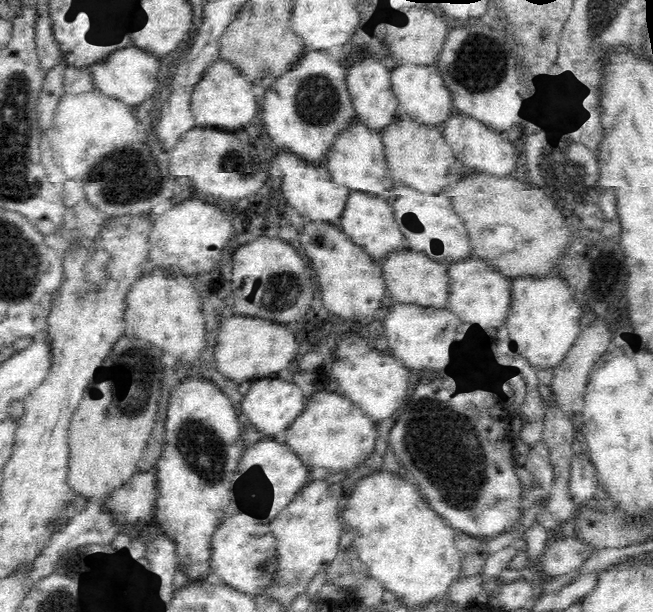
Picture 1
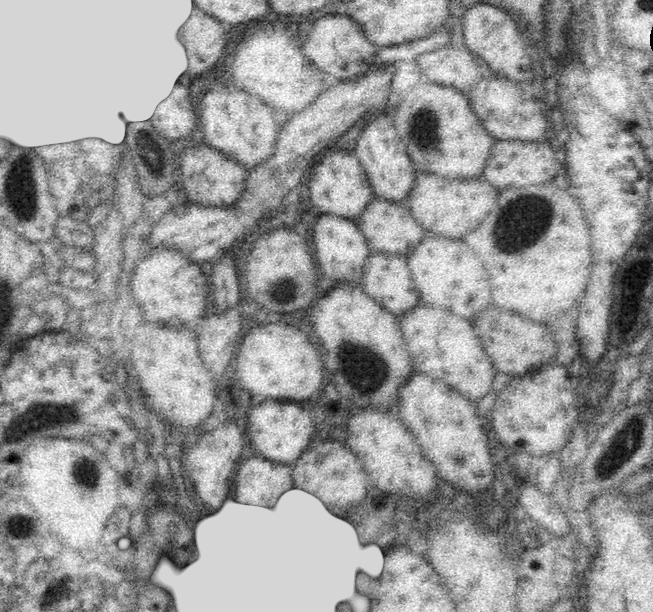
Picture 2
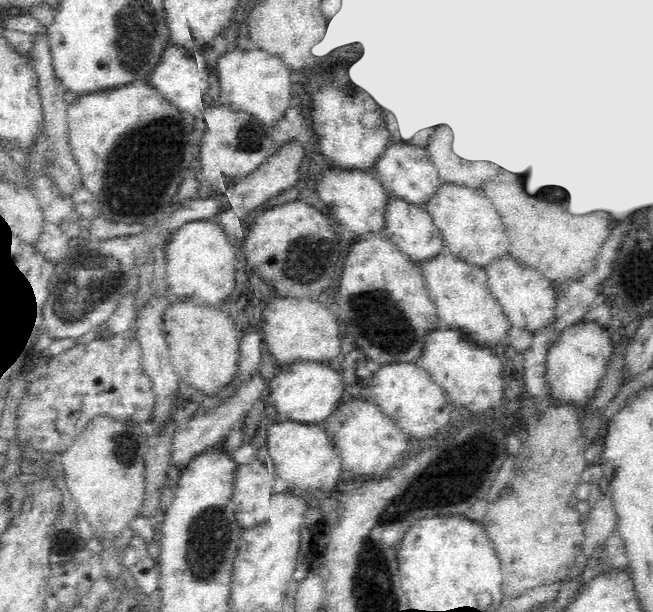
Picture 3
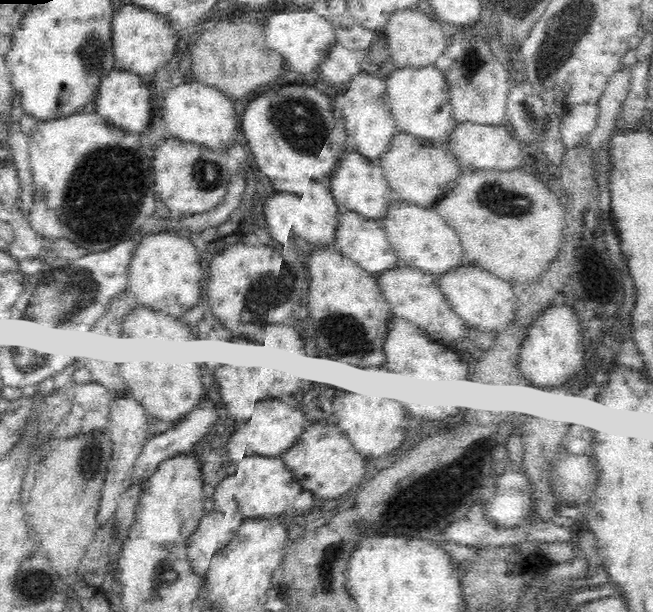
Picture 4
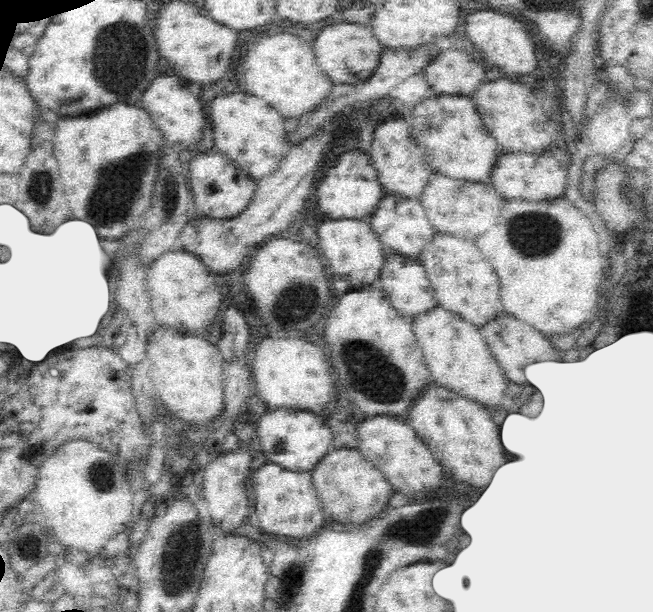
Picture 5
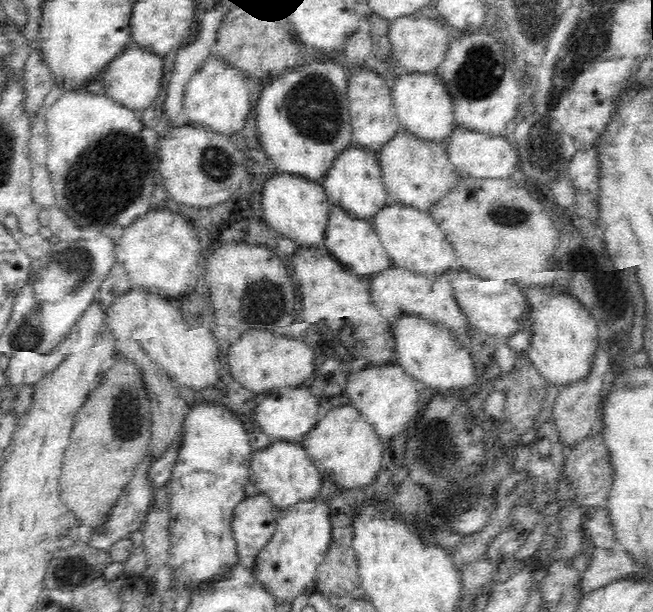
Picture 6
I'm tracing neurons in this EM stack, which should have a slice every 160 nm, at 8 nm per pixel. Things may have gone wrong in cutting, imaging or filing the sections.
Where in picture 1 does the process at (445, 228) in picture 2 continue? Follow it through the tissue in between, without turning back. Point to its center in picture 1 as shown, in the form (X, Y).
(418, 157)

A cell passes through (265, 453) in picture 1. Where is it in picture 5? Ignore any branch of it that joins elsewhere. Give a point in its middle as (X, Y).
(286, 504)

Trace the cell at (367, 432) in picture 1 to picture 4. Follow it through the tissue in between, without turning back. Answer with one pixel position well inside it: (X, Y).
(320, 459)

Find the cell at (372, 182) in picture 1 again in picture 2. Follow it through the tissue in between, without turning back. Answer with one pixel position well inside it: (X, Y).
(389, 229)

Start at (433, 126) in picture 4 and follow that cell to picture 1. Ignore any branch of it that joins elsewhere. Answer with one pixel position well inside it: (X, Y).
(421, 90)

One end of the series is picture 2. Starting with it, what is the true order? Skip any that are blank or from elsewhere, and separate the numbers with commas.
2, 5, 3, 4, 6, 1

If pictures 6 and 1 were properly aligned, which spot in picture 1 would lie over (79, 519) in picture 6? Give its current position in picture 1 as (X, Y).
(77, 508)

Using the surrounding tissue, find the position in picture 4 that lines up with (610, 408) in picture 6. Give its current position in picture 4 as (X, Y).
(591, 386)

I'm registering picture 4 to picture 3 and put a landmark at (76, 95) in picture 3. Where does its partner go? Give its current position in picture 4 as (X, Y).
(35, 133)

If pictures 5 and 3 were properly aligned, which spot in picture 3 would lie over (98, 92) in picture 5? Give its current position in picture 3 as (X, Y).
(114, 80)

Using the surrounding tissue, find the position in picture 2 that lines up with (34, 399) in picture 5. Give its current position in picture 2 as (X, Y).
(8, 383)

